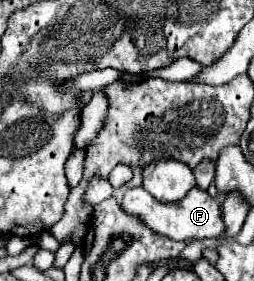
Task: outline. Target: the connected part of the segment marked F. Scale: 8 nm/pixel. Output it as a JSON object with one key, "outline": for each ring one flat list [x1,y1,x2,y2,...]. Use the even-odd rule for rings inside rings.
{"outline":[[141,187,127,189,121,205,129,215,137,215,143,219,151,231,165,235,173,241,185,241,185,239,201,239,201,237,219,237,225,233,225,223,221,215,221,205,215,197,211,197,207,191,201,191,199,187,193,187,187,197,179,203,157,203,149,193,145,193]]}

